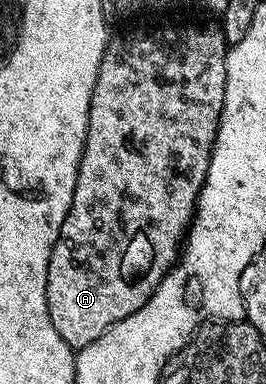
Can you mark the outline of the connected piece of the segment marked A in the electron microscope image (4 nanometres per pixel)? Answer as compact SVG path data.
M190 24L187 28L162 28L159 32L146 32L143 36L130 36L127 40L111 39L104 50L104 58L100 62L100 70L96 74L96 86L92 90L90 109L88 110L88 130L84 150L78 167L76 190L72 194L72 206L64 218L58 231L56 242L52 246L52 258L48 258L48 278L46 279L46 297L48 312L56 332L68 346L81 350L104 330L116 326L128 314L136 314L148 298L160 286L162 279L170 273L170 269L178 262L184 247L187 232L194 218L194 210L198 206L198 195L206 181L210 169L210 155L214 149L214 139L218 133L218 123L222 117L224 106L224 86L226 85L226 53L228 45L221 27L197 28Z

